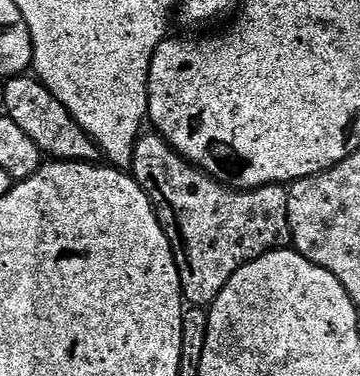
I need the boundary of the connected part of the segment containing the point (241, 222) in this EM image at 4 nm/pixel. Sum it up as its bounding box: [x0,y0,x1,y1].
[130,134,291,308]

